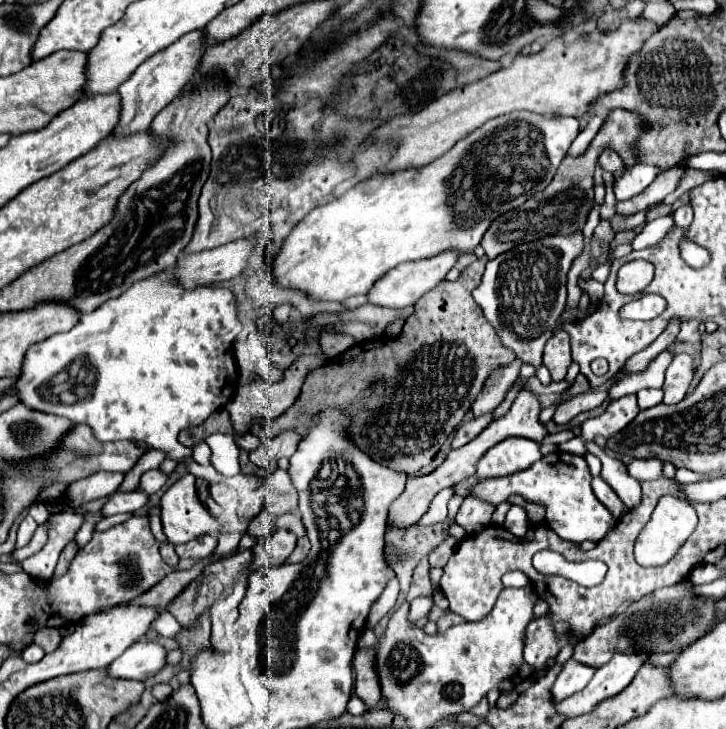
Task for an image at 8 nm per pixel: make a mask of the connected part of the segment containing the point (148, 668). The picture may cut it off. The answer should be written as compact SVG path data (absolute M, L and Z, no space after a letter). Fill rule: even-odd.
M137 641L131 649L107 665L107 677L145 681L165 667L165 655L167 651L159 643Z

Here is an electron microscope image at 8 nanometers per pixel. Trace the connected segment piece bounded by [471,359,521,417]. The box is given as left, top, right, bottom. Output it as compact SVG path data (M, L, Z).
M515 359L511 365L507 365L503 369L495 369L495 373L491 373L491 377L485 381L483 391L479 393L479 397L475 399L475 403L471 407L475 417L491 413L493 409L497 409L501 405L507 389L519 377L519 367L521 367L521 363Z

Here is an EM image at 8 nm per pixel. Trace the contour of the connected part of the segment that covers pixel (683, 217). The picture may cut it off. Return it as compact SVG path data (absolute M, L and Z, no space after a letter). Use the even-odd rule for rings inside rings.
M683 205L675 211L673 215L673 221L675 221L675 227L689 227L691 221L693 221L693 211L689 205Z

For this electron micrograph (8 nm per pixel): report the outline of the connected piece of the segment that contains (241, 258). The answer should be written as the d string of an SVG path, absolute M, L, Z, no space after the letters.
M253 239L231 241L217 249L193 253L179 259L175 273L185 287L227 281L243 271L253 249Z

